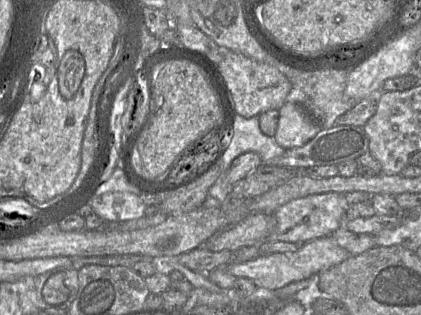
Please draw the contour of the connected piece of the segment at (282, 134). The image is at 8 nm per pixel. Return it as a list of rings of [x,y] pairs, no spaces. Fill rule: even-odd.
[[[285,102],[279,109],[274,138],[284,149],[290,149],[305,145],[322,129],[302,105]]]

